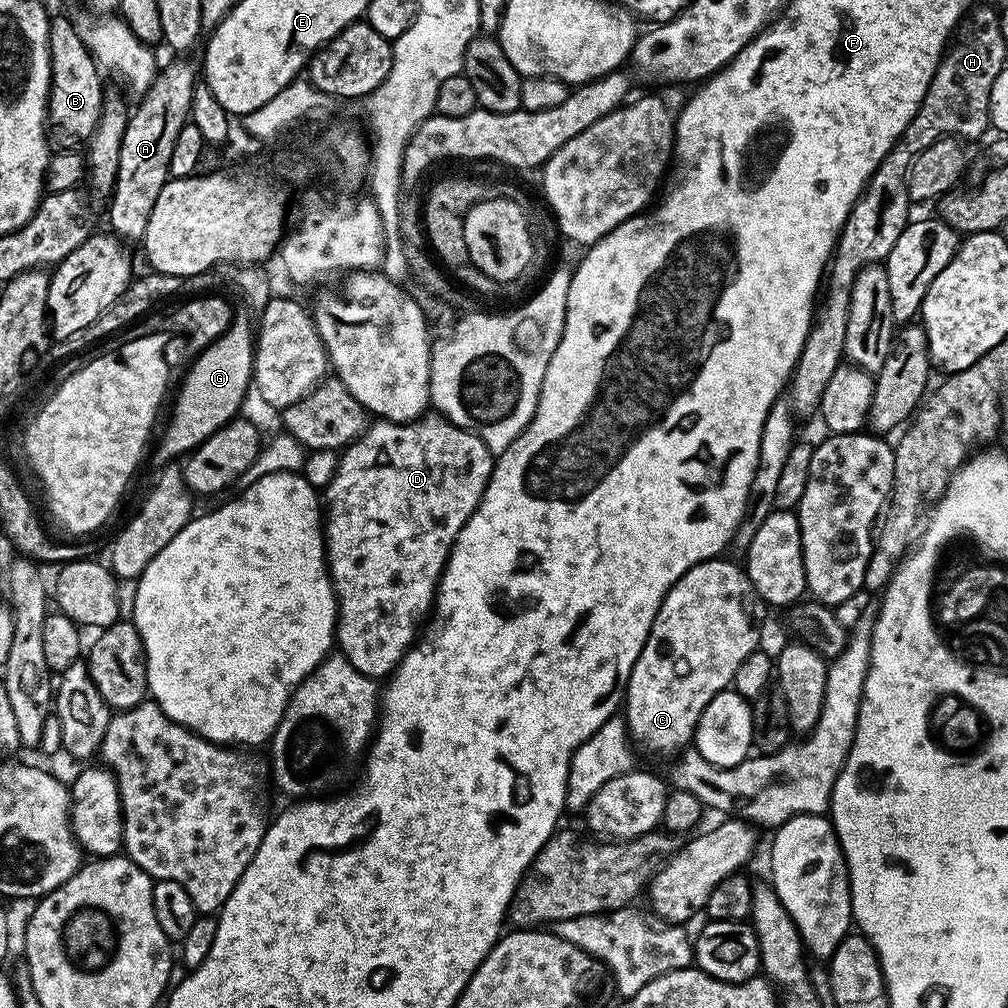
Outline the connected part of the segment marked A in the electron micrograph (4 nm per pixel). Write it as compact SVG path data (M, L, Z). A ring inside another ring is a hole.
M172 58L168 65L161 67L155 82L145 96L139 97L140 104L128 117L126 134L122 134L122 150L118 154L118 174L107 201L108 224L113 233L125 242L143 241L154 202L162 194L162 186L170 179L170 158L174 154L174 142L182 134L184 125L189 123L190 102L198 83L198 72L187 64L187 59Z

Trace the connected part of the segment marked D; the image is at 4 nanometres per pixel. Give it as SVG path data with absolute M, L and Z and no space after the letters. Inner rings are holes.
M425 414L418 420L411 420L408 424L396 424L393 420L373 419L368 429L354 443L340 452L338 474L334 476L326 490L326 559L332 583L336 589L336 635L334 640L338 645L339 655L346 657L350 666L354 666L354 670L358 670L364 676L387 678L396 671L409 648L415 645L418 639L418 629L433 611L436 603L436 589L440 587L440 576L448 564L448 556L452 552L454 542L462 526L466 526L466 522L480 505L486 486L492 481L493 463L494 454L485 446L482 438L478 438L464 428L459 428L454 422L450 422L439 414Z

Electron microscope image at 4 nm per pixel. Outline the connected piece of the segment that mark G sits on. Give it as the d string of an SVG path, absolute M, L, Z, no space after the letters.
M237 311L231 326L214 343L195 353L193 360L196 361L189 366L180 384L180 393L176 396L168 429L160 440L160 449L152 456L153 469L169 467L210 438L210 434L217 432L223 424L237 419L239 412L236 411L243 406L244 395L254 384L254 320L245 312Z

